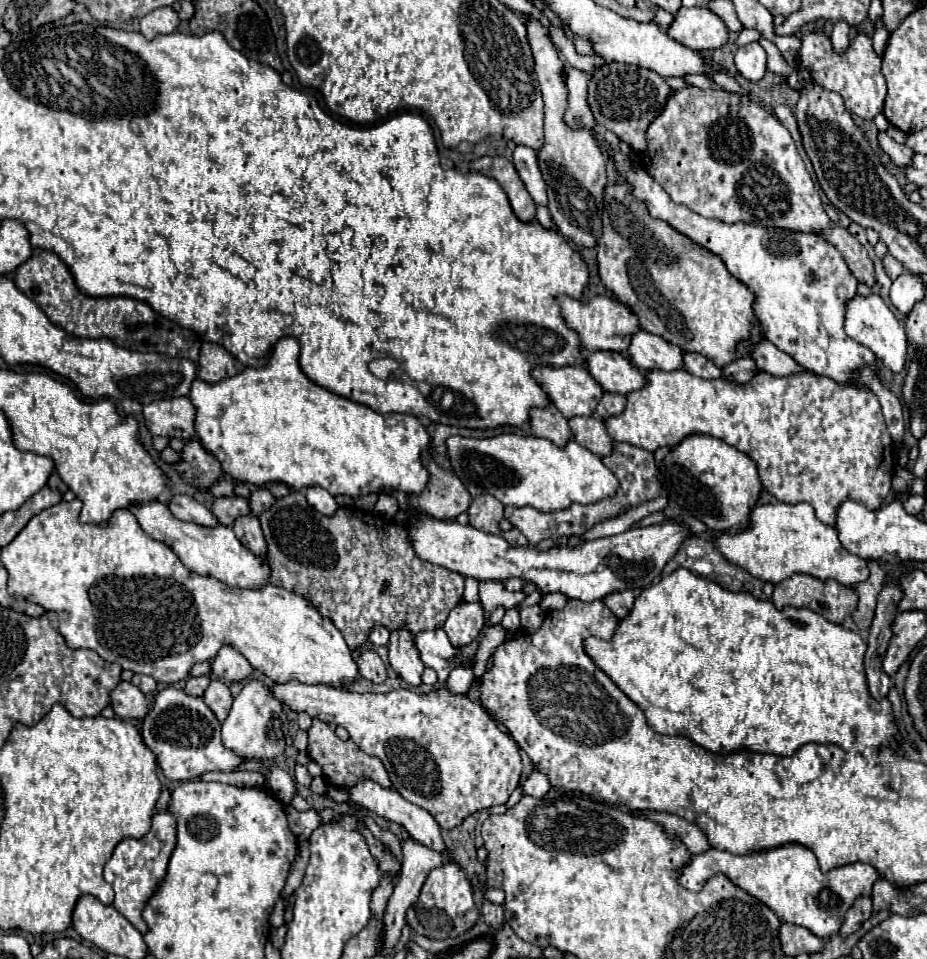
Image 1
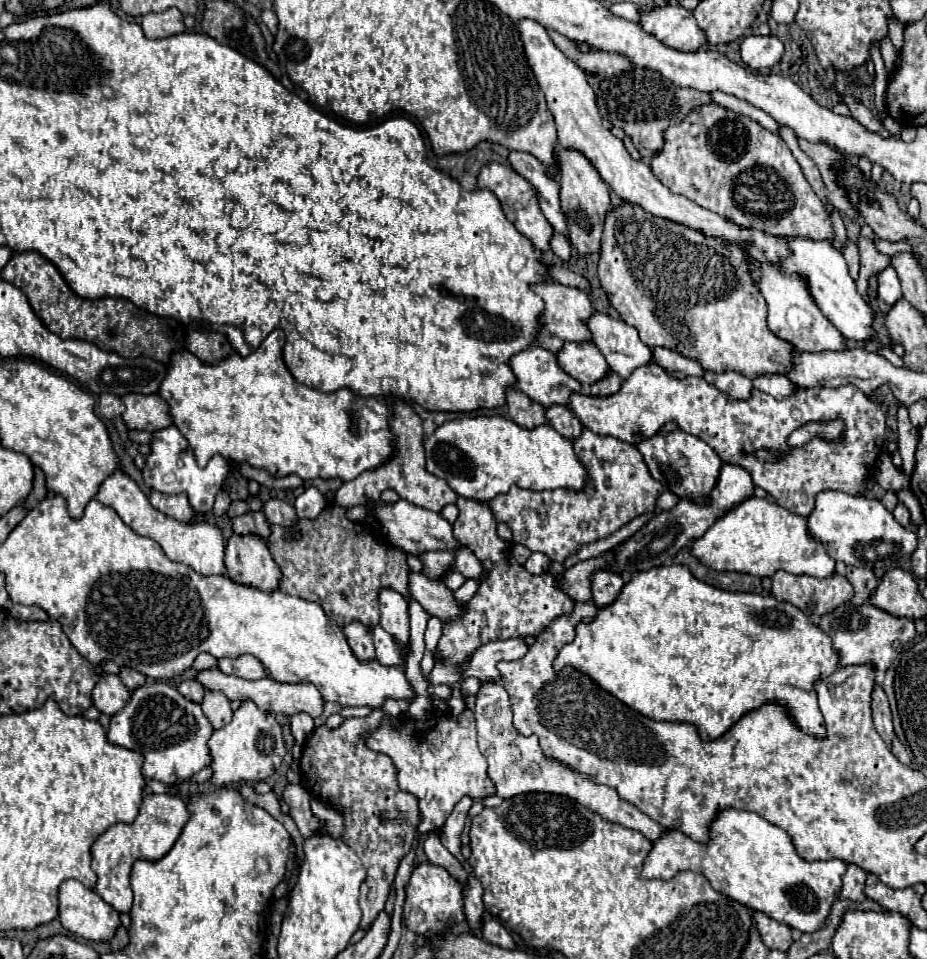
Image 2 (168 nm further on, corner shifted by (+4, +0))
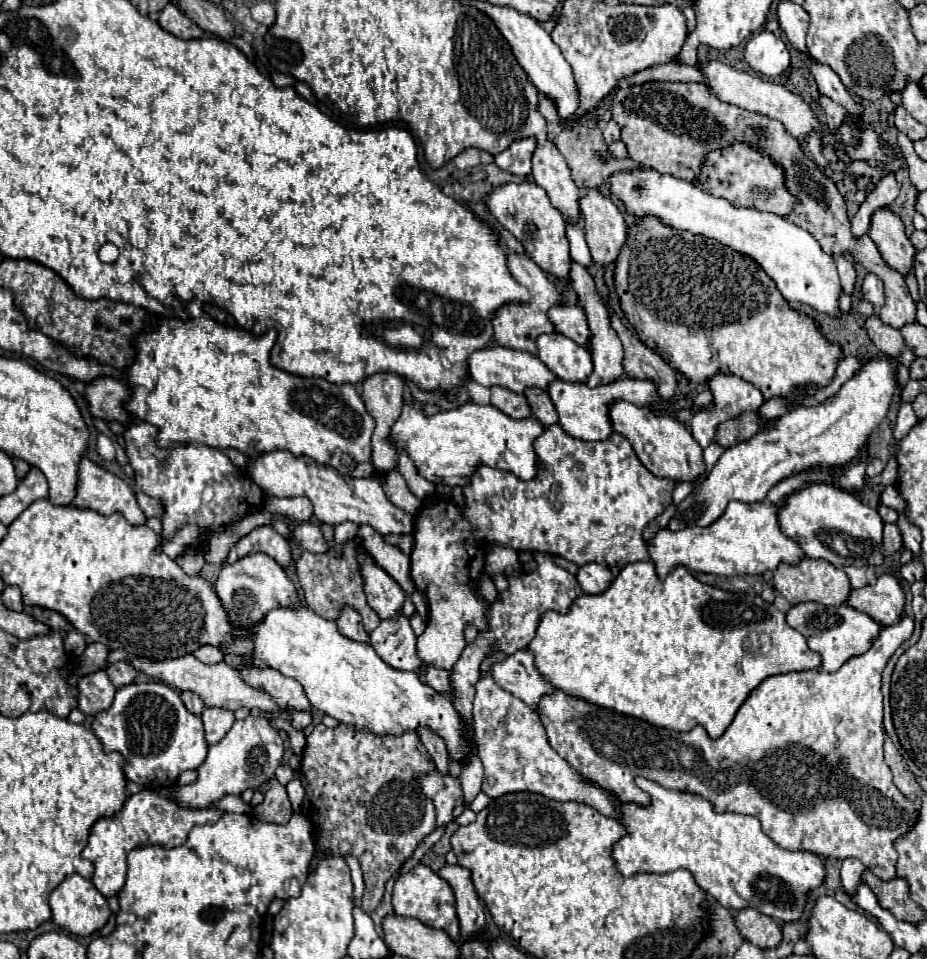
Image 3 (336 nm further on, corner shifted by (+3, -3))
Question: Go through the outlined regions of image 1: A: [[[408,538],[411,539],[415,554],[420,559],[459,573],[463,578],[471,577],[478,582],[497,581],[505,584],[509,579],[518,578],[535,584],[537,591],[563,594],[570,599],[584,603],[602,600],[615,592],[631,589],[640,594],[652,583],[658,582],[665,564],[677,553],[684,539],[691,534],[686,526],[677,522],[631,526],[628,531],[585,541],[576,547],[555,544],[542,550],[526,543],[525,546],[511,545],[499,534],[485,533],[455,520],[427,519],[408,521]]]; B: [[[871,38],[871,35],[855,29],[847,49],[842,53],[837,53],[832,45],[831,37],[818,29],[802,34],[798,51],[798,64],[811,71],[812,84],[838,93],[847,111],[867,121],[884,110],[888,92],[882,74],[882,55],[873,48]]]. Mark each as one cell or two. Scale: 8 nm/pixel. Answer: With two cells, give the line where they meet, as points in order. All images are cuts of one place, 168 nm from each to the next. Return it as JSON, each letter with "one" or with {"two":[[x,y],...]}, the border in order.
{"A":"one","B":"one"}

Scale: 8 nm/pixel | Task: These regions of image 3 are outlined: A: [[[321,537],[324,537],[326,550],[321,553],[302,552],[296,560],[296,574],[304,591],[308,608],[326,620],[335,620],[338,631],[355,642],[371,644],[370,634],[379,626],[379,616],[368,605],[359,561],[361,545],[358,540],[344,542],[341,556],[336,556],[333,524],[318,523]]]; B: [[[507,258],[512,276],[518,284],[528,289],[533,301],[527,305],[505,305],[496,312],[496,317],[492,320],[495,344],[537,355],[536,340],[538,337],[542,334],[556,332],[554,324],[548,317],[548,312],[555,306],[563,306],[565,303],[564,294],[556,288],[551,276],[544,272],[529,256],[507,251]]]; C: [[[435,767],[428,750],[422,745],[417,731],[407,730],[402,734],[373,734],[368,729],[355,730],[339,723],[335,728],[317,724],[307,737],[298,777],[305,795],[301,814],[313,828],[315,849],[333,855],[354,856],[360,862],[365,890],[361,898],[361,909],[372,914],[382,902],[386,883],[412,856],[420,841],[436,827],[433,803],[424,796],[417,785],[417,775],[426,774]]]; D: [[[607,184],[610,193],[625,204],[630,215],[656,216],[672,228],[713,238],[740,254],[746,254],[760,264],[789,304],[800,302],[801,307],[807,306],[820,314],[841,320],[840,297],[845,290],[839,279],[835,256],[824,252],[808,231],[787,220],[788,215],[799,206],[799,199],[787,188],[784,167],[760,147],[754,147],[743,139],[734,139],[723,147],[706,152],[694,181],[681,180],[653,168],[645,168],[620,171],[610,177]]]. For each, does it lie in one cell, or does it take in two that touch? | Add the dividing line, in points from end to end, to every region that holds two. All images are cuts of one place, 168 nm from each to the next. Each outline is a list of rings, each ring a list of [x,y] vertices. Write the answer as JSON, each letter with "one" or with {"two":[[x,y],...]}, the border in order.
{"A":{"two":[[336,620],[341,610],[346,605],[349,605],[361,617],[363,628],[369,634]]},"B":"one","C":"one","D":{"two":[[693,181],[697,187],[715,196],[724,197],[736,207],[753,208],[786,218]]}}

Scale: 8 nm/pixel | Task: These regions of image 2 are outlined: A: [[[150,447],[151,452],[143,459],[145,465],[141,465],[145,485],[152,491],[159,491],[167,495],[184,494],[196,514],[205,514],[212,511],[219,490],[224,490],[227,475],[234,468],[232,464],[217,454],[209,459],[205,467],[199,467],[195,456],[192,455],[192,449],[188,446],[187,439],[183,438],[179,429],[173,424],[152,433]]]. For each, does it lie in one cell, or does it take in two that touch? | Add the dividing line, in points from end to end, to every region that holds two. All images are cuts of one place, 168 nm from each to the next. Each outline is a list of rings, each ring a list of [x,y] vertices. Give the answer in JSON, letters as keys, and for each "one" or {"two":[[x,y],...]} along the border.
{"A":"one"}

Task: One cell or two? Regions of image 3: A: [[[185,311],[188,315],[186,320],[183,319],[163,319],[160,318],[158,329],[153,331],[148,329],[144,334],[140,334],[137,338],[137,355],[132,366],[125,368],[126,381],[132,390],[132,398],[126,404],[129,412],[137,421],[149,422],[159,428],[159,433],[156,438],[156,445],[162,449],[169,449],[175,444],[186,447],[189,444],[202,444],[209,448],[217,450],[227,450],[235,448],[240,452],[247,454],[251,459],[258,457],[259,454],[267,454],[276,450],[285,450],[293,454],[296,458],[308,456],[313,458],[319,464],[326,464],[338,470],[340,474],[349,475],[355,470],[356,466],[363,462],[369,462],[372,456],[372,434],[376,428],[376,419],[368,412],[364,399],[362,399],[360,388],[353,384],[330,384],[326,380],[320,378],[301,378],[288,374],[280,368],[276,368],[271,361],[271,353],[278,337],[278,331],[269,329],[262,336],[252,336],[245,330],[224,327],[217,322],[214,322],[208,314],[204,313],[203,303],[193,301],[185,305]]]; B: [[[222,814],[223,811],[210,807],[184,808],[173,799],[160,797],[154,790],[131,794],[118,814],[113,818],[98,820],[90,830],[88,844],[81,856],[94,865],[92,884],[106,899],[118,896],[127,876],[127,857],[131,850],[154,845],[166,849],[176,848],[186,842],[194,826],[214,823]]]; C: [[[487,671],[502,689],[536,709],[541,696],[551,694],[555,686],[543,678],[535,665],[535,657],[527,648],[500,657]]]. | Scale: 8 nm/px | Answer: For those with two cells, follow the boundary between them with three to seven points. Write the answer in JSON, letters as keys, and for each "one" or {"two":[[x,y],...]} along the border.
{"A":"one","B":"one","C":"one"}

